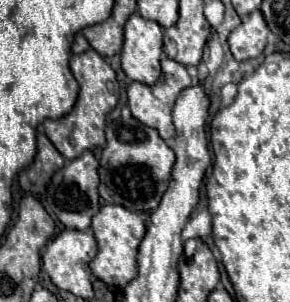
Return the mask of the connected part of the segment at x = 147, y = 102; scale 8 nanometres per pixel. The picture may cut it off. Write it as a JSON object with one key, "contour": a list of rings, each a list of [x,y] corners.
{"contour":[[[165,56],[161,60],[161,68],[163,68],[163,78],[155,86],[147,86],[147,84],[141,84],[141,82],[131,82],[129,88],[127,88],[127,94],[129,94],[129,108],[131,108],[133,116],[137,120],[141,120],[143,124],[155,128],[163,140],[169,140],[169,138],[175,136],[175,126],[171,122],[173,104],[175,104],[179,92],[191,84],[191,76],[187,74],[183,64],[179,64],[171,58],[165,58]]]}

